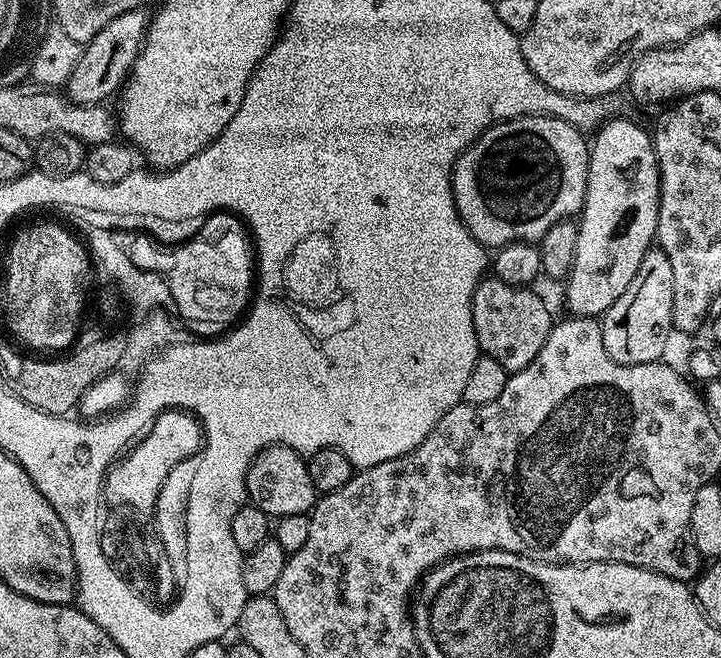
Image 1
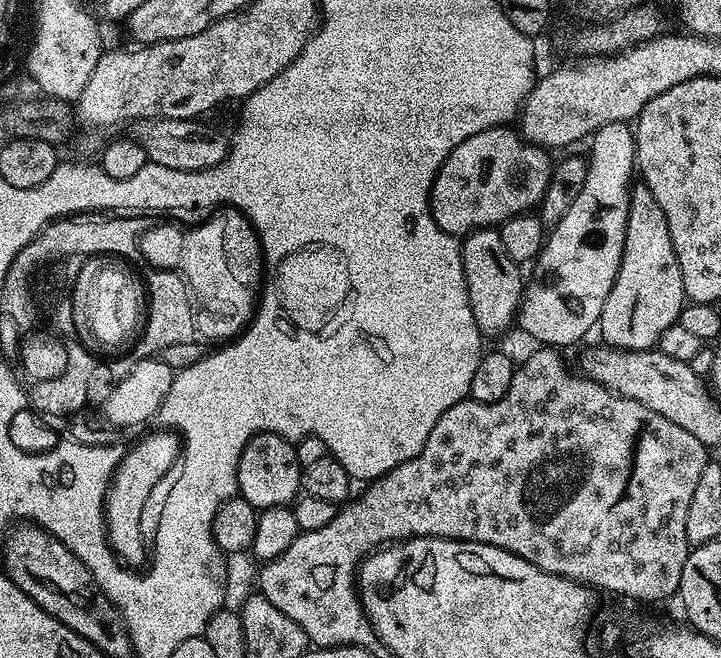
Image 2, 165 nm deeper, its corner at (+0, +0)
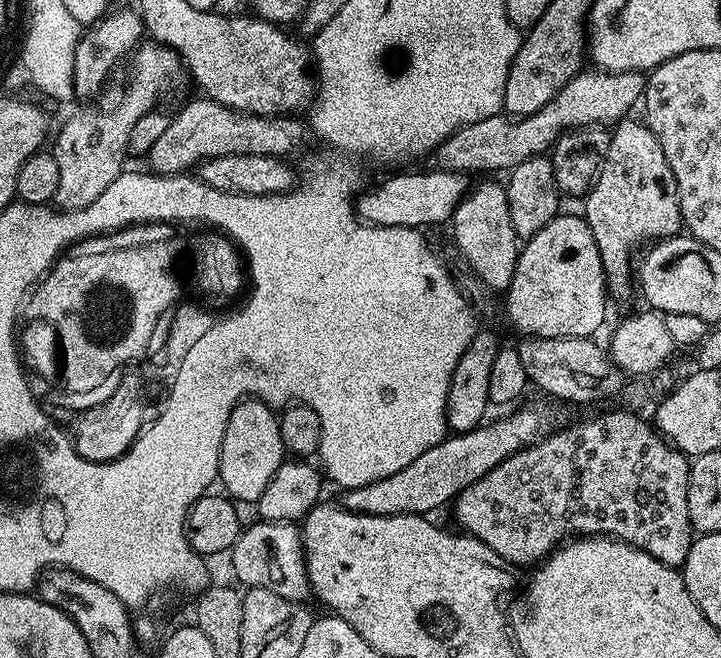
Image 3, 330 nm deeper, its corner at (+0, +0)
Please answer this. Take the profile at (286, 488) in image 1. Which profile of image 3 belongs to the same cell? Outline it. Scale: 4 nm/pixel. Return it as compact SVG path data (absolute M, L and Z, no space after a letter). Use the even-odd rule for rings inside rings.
M245 398L235 404L226 422L226 434L222 434L220 447L218 480L221 485L224 483L223 491L233 501L254 502L260 497L262 490L266 490L270 478L274 478L274 470L278 470L285 459L277 413L255 398Z

